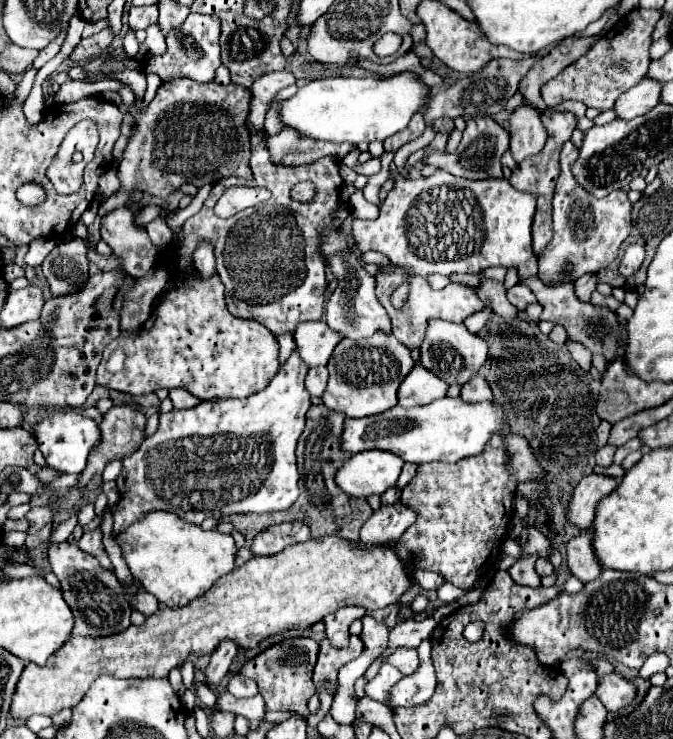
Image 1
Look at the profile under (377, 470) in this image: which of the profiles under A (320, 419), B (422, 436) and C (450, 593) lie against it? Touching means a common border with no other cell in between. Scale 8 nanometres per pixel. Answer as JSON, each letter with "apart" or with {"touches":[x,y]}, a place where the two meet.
{"A":{"touches":[341,488]},"B":{"touches":[382,450]},"C":"apart"}

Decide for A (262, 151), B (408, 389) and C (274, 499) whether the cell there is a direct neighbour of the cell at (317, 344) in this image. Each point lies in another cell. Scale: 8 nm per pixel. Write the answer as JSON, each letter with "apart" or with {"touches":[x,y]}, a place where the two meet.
{"A":{"touches":[299,323]},"B":"apart","C":{"touches":[301,357]}}

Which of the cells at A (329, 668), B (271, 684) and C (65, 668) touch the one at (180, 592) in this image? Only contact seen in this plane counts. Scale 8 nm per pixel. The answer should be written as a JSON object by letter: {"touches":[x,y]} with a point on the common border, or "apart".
{"A":"apart","B":"apart","C":{"touches":[200,596]}}

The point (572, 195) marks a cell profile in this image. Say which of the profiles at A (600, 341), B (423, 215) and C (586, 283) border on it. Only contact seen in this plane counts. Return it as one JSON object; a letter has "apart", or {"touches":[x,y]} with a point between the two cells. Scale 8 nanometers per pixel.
{"A":{"touches":[546,283]},"B":{"touches":[538,266]},"C":{"touches":[584,275]}}

